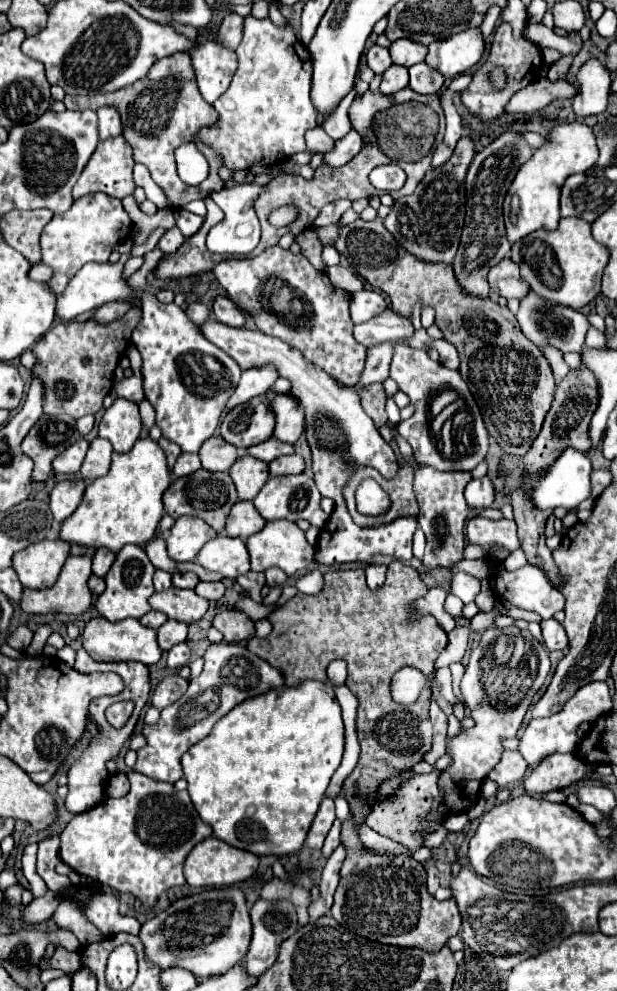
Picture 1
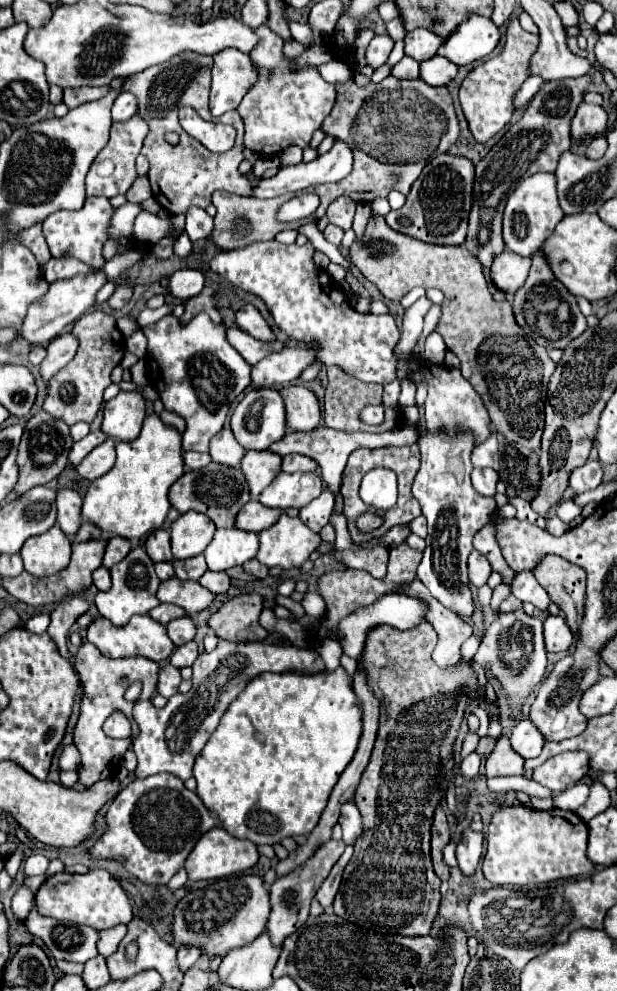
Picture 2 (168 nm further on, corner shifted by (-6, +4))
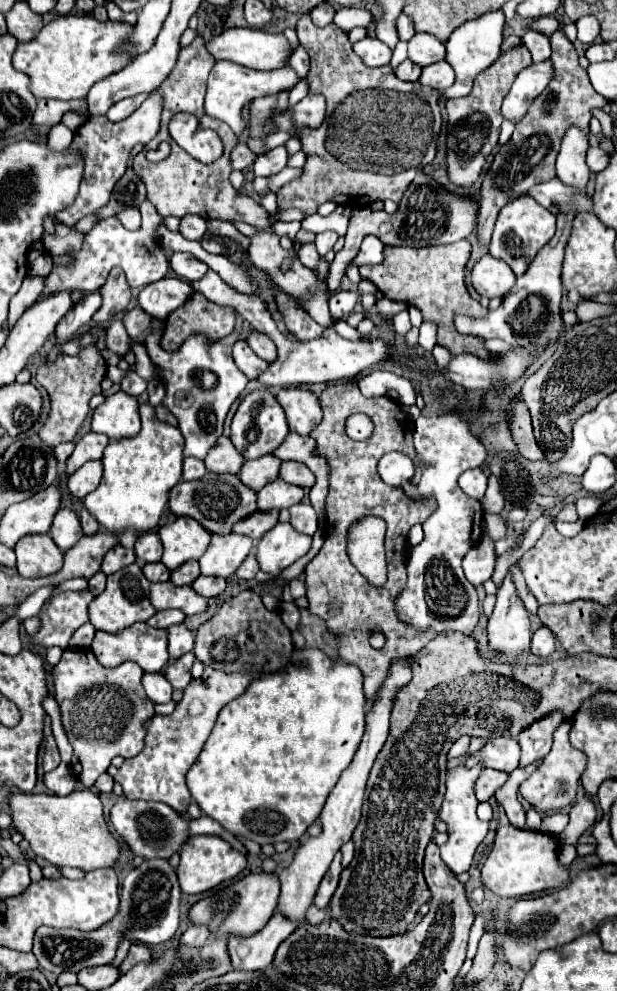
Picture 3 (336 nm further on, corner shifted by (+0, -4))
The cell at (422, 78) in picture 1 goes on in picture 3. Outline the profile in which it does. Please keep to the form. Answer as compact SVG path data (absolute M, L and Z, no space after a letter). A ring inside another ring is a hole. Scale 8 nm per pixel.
M441 60L437 64L431 64L431 66L423 68L423 74L421 74L419 82L421 82L421 86L429 86L429 88L435 88L435 90L445 90L455 82L455 72L445 60Z

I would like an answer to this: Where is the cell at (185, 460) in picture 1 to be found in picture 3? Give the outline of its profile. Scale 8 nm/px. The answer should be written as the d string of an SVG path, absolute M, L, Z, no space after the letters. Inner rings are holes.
M185 458L183 460L183 480L199 480L205 476L205 464L199 458Z

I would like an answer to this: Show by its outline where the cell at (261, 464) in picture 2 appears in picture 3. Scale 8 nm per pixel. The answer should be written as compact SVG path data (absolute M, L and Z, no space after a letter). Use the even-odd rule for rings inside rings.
M267 454L265 458L257 460L245 460L239 470L239 478L247 488L259 492L265 484L279 478L279 466L281 462L273 454Z

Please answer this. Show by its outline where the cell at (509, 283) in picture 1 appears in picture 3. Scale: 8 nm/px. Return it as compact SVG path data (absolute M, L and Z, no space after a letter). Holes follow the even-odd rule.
M485 254L471 272L473 288L487 298L503 298L515 284L517 276L509 266L489 254Z

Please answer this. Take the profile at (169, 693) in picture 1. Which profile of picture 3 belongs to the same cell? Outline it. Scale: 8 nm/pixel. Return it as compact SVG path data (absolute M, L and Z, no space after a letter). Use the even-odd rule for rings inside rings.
M161 672L145 674L145 676L143 676L143 688L145 688L147 696L149 696L155 704L163 704L163 702L169 702L169 700L171 700L173 686L169 684L169 680L167 680Z

